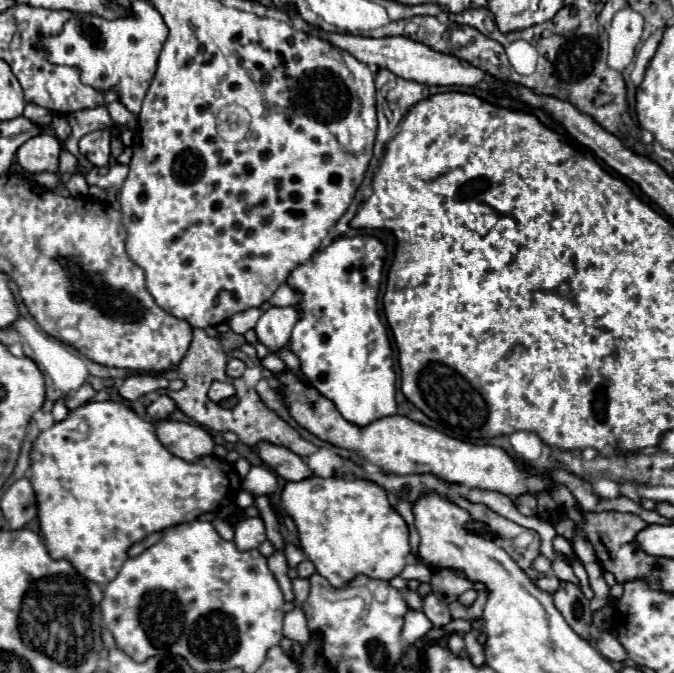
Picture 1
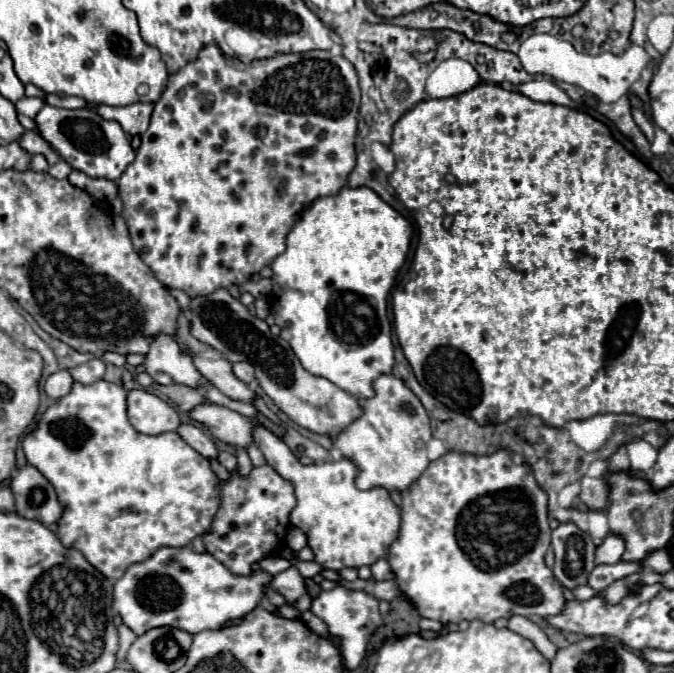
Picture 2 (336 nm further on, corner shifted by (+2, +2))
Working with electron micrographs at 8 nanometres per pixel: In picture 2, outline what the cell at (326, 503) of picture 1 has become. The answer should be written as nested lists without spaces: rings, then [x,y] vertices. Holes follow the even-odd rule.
[[[258,422],[252,428],[252,440],[262,450],[266,462],[294,484],[298,504],[292,510],[292,524],[308,536],[308,546],[314,550],[320,566],[328,570],[340,570],[344,566],[360,568],[388,556],[388,546],[398,534],[400,510],[386,488],[358,490],[354,484],[356,466],[348,460],[310,466],[300,464],[292,450]]]

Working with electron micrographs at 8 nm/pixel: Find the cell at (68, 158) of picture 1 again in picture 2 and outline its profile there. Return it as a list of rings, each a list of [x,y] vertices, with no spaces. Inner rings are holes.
[[[26,130],[20,138],[18,138],[18,142],[20,142],[20,146],[24,148],[24,150],[28,150],[30,154],[44,154],[46,156],[46,160],[48,160],[48,164],[54,164],[56,160],[58,160],[58,154],[50,148],[50,144],[40,136],[40,134],[36,134],[36,132],[30,132],[30,130]]]

